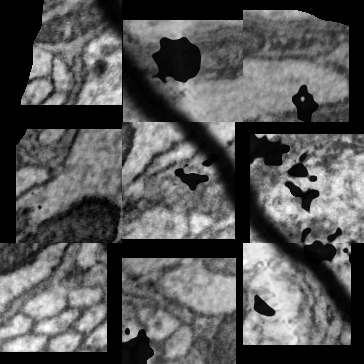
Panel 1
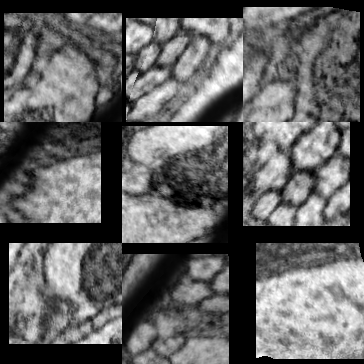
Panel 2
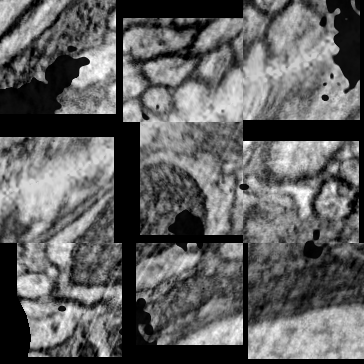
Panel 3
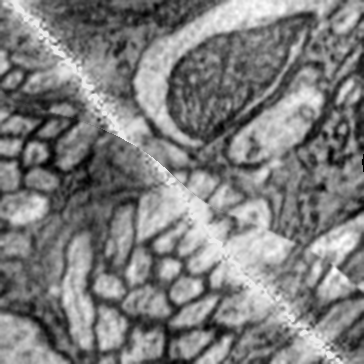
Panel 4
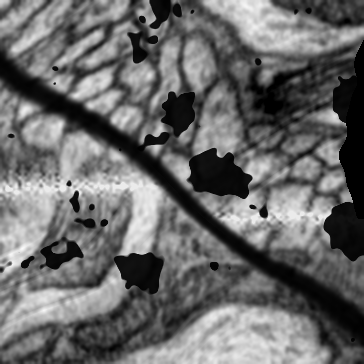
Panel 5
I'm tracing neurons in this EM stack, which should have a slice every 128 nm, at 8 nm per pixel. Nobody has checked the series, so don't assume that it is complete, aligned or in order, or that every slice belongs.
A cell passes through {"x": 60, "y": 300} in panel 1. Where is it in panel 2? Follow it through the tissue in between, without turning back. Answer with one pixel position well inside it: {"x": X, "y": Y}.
{"x": 147, "y": 105}

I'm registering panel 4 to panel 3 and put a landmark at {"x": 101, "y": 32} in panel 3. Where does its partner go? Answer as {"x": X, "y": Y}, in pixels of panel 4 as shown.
{"x": 261, "y": 315}

